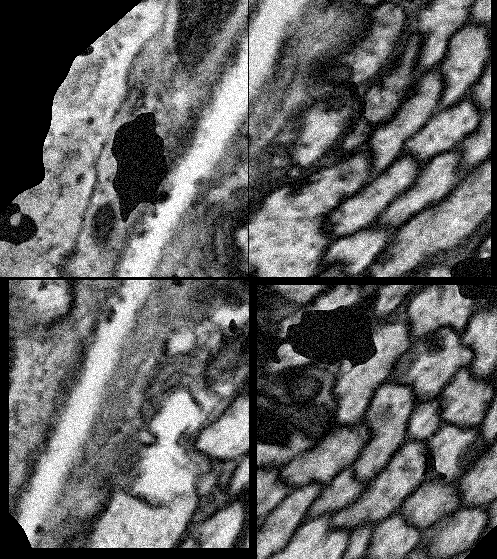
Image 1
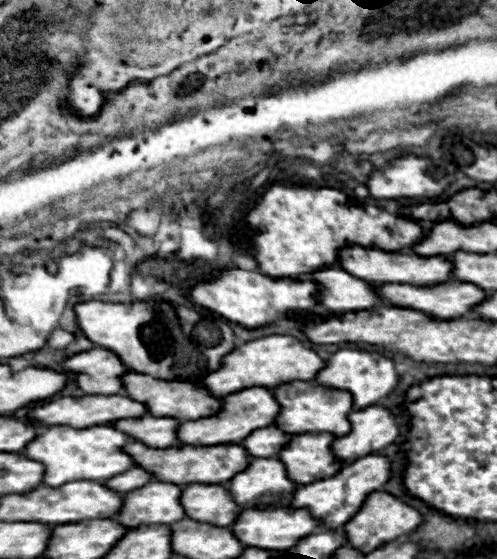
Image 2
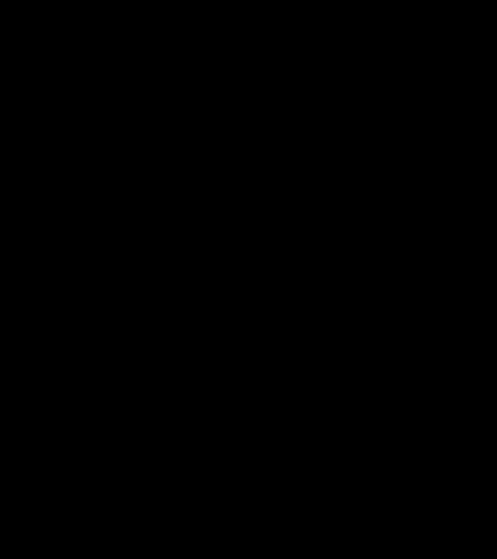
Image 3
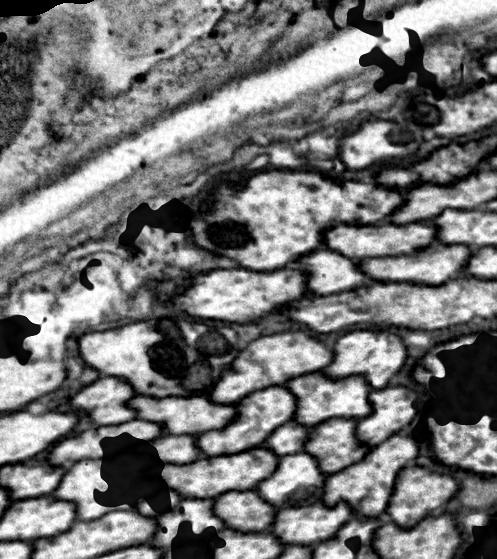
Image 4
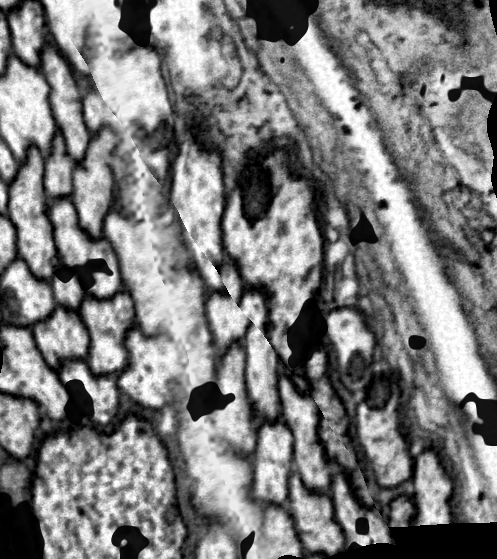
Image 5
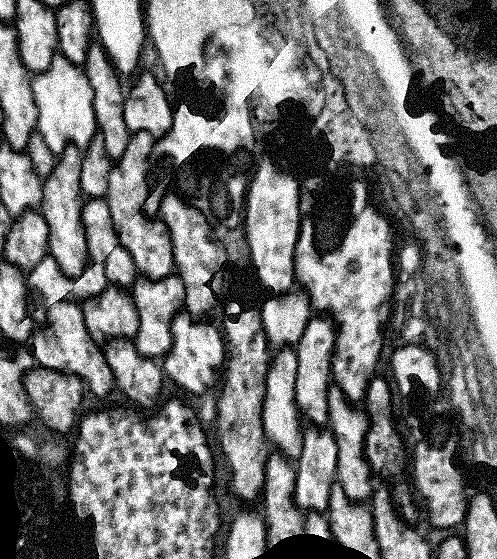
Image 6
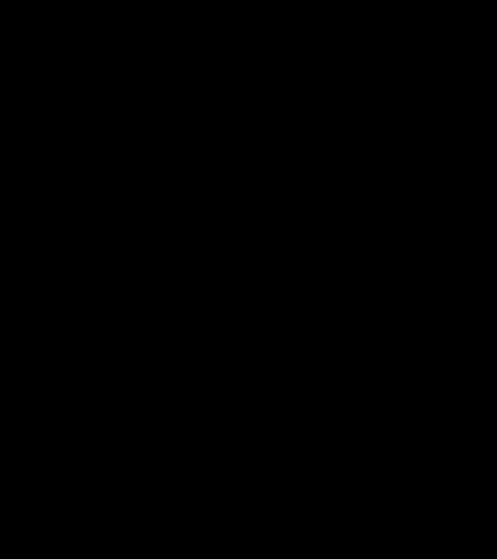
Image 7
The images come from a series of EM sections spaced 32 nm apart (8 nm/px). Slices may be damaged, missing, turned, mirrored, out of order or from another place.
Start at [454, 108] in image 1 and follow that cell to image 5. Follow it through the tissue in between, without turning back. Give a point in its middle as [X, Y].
[274, 458]

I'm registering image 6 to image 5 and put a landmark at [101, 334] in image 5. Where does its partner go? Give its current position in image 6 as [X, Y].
[151, 319]

